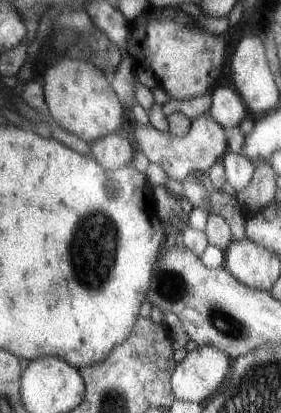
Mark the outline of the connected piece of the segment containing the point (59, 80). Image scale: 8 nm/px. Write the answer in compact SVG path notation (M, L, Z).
M64 55L57 60L57 64L50 65L45 70L42 85L45 90L45 99L51 110L51 116L66 130L78 135L86 142L93 143L99 138L118 133L124 124L124 106L119 94L115 91L111 82L111 76L97 67L88 58L67 58Z

